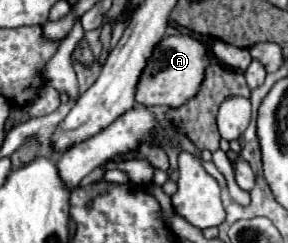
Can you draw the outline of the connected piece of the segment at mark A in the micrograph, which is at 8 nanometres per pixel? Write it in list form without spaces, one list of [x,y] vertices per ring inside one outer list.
[[[165,36],[153,50],[151,58],[147,60],[139,82],[137,82],[137,92],[135,92],[135,102],[143,106],[169,106],[169,108],[179,108],[185,104],[189,98],[195,96],[203,72],[209,64],[209,52],[207,48],[195,40],[193,36]]]

